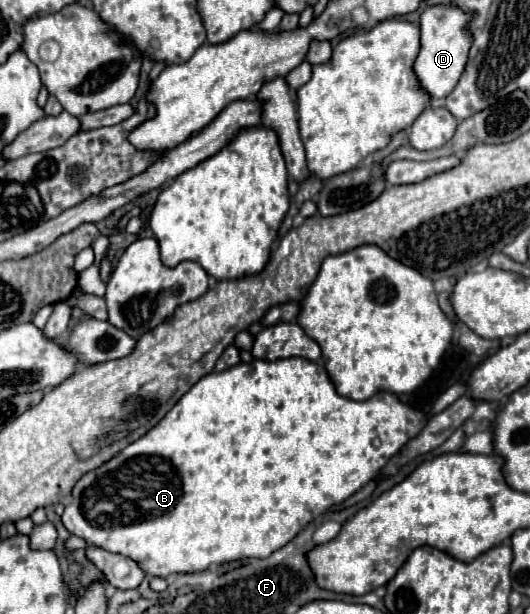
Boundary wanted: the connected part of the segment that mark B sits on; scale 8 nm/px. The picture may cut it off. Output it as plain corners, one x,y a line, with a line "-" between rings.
283,358
283,360
253,360
249,364
241,362
223,372
211,372
203,376
197,384
185,392
179,402
165,414
165,418
145,432
139,440
127,444
117,456
113,456
103,466
87,472
71,492
71,502
65,506
61,516
63,526
83,538
87,544
99,546
107,552
127,556
139,564
139,568
149,576
167,578
171,574
191,574
203,572
211,564
227,564
241,558
267,558
271,552
279,550
287,542
291,542
311,520
325,514
331,506
347,500
359,488
363,488
373,476
377,476
377,468
385,466
389,456
397,454
411,440
411,418
413,432
419,428
419,422
427,422
425,416
405,404
401,404
393,394
379,392
369,400
355,402
345,396
339,396
335,384
331,382
325,366
321,362
311,362
305,358

